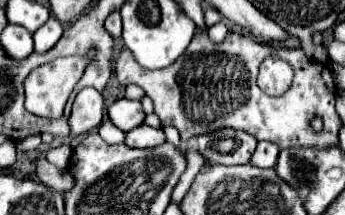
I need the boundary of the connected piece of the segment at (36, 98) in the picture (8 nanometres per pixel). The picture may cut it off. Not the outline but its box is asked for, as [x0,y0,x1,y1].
[24,56,88,118]

